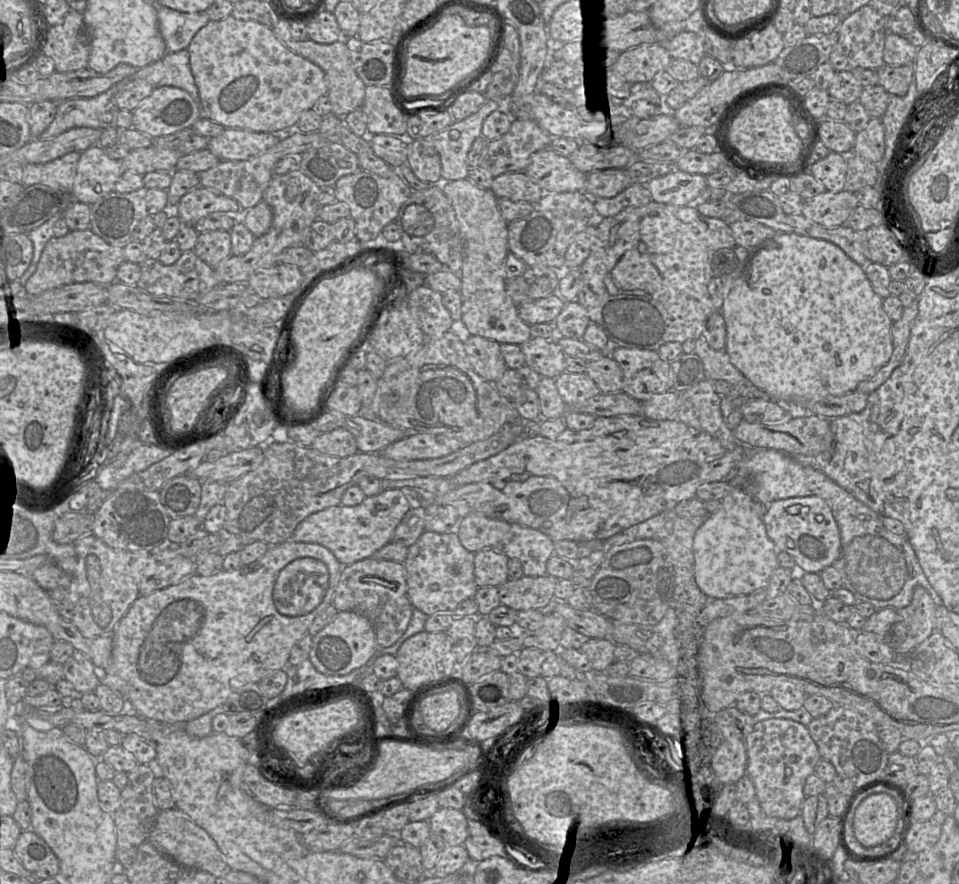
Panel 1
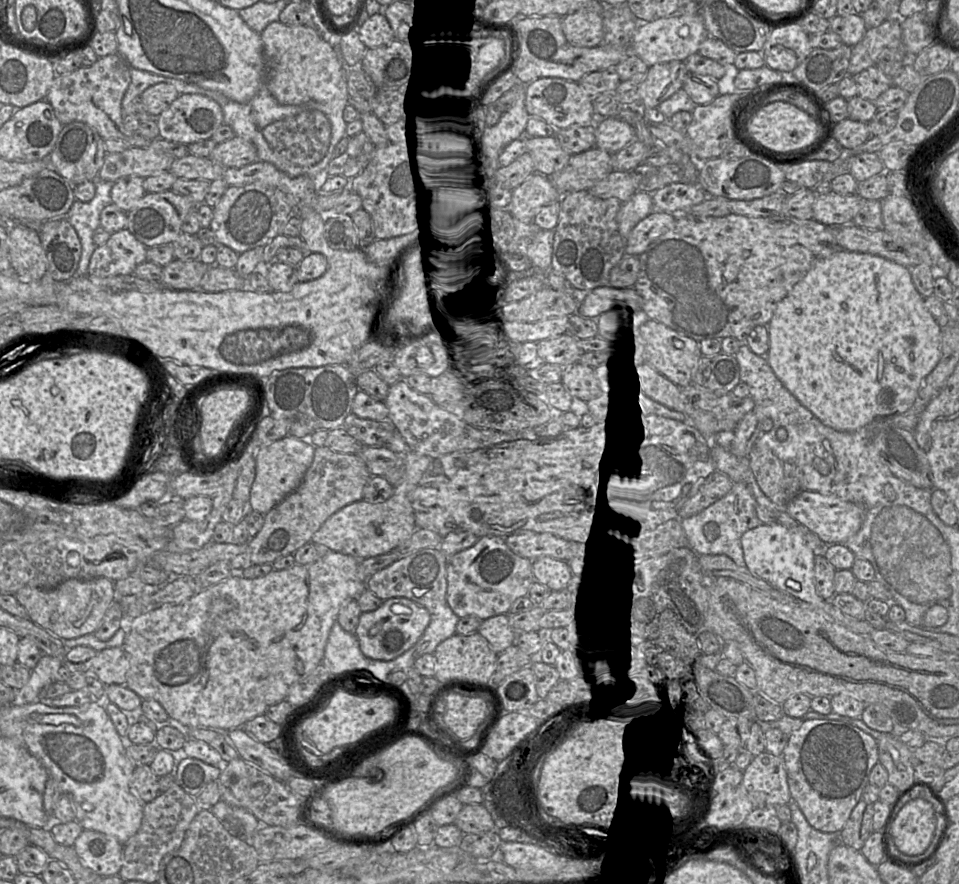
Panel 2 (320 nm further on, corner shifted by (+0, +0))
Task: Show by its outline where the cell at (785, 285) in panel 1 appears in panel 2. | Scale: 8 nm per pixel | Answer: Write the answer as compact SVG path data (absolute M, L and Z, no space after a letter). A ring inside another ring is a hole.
M847 250L817 259L805 276L777 305L767 325L769 350L765 356L769 366L785 388L824 425L837 430L855 432L875 420L903 414L911 409L926 377L941 359L942 328L924 305L924 298L915 288L909 269L885 258Z

